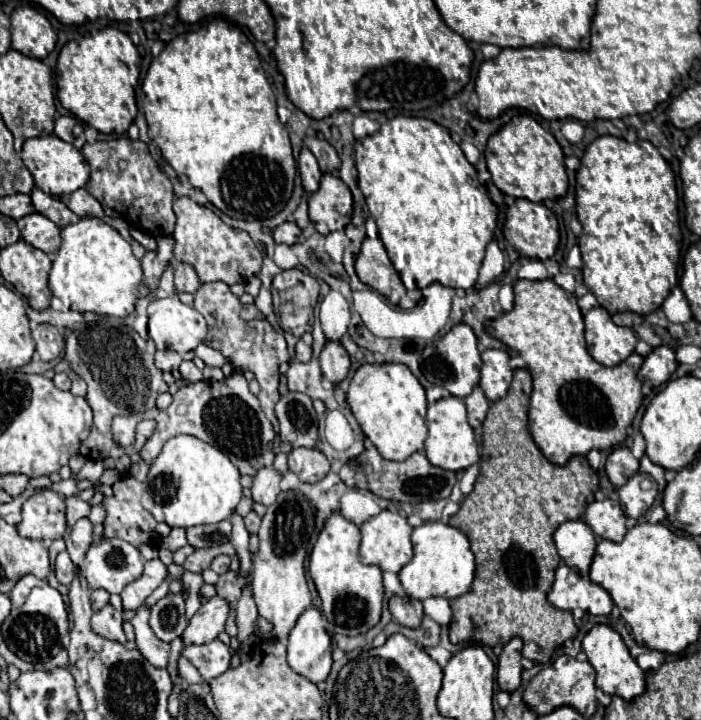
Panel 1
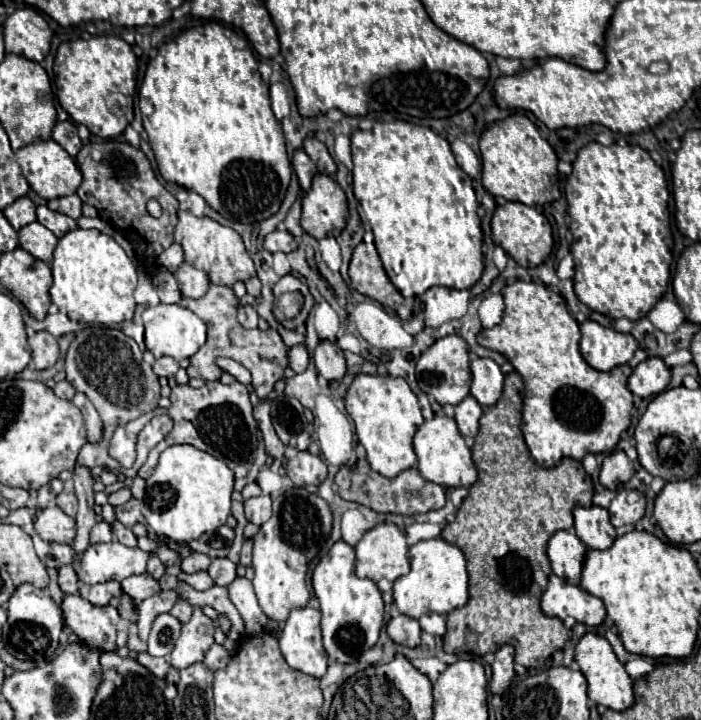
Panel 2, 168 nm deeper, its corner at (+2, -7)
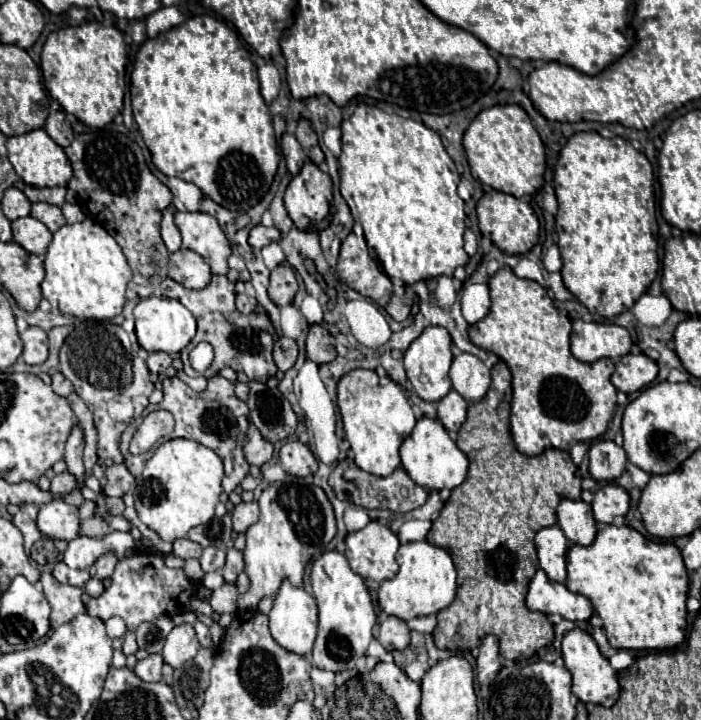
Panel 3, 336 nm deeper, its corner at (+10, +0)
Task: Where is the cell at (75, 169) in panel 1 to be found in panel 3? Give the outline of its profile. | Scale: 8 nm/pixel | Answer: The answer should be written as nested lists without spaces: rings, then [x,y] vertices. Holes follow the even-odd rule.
[[[34,129],[24,135],[14,135],[8,139],[8,159],[14,167],[14,171],[24,179],[26,185],[34,187],[66,187],[72,177],[70,161],[60,145],[56,145],[44,129]]]

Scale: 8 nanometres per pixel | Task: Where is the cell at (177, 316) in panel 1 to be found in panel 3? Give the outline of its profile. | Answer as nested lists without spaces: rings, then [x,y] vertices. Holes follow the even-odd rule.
[[[148,297],[142,299],[134,307],[136,317],[136,336],[138,343],[148,351],[164,351],[164,353],[180,353],[196,335],[196,321],[192,313],[176,299],[170,297]]]

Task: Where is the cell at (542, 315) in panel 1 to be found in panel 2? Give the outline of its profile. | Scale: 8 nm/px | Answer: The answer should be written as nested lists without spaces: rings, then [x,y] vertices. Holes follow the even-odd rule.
[[[522,282],[506,286],[504,294],[504,318],[498,326],[490,330],[482,330],[478,334],[478,344],[504,354],[518,374],[524,380],[524,410],[522,410],[522,434],[528,444],[532,458],[544,466],[552,468],[562,458],[582,460],[586,454],[612,452],[620,442],[620,434],[628,430],[632,422],[632,392],[628,390],[628,366],[620,366],[610,372],[594,370],[586,364],[578,350],[580,342],[580,326],[570,314],[564,298],[556,292],[550,292],[544,284]]]

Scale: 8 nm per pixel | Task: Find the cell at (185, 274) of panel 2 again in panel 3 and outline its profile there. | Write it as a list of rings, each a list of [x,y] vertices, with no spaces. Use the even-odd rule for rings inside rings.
[[[178,249],[170,255],[168,277],[188,289],[204,289],[212,279],[212,271],[198,253],[190,249]]]

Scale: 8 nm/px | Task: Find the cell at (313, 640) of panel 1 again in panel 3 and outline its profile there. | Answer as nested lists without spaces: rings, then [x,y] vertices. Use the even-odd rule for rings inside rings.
[[[284,579],[274,597],[274,605],[268,617],[270,617],[270,633],[278,645],[282,645],[292,653],[302,653],[306,657],[310,655],[318,627],[318,607],[310,593],[306,593],[302,587],[294,587],[290,581]]]

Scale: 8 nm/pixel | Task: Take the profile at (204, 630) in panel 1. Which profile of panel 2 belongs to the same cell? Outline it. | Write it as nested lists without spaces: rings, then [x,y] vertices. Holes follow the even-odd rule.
[[[194,608],[190,622],[182,626],[182,634],[172,650],[172,666],[182,670],[204,660],[208,648],[214,644],[214,630],[214,620],[204,616],[200,608]]]

